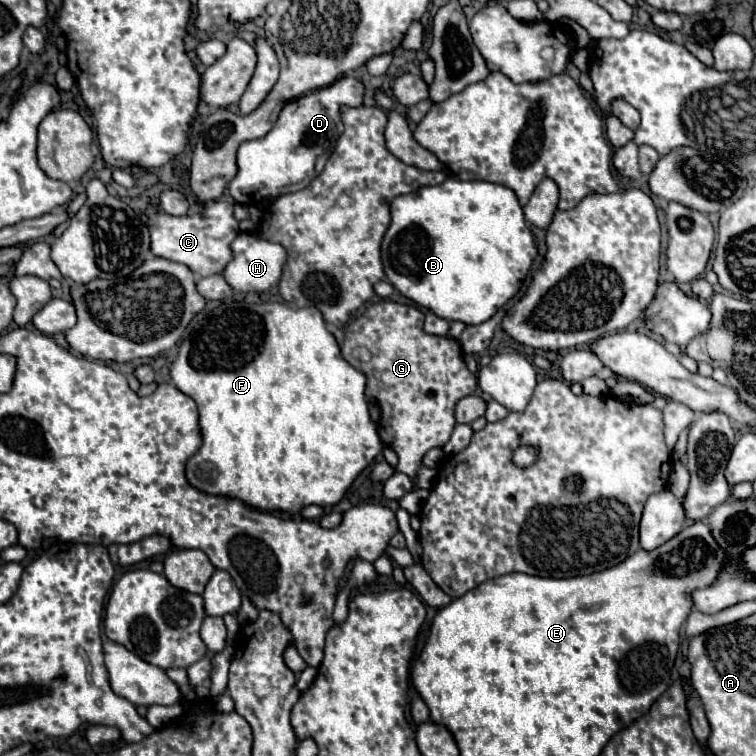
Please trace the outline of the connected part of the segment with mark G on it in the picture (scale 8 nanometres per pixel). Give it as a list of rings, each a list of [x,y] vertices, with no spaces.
[[[393,301],[375,303],[363,315],[359,315],[355,321],[347,325],[345,341],[341,347],[343,359],[367,377],[365,395],[373,399],[381,409],[379,437],[385,445],[389,445],[399,455],[397,471],[409,477],[415,477],[417,469],[423,463],[423,455],[429,449],[443,447],[449,441],[451,431],[455,427],[455,415],[453,415],[455,403],[461,397],[473,395],[477,391],[477,379],[463,361],[463,351],[459,341],[453,337],[437,337],[425,333],[423,319],[425,315],[413,305],[403,305]]]

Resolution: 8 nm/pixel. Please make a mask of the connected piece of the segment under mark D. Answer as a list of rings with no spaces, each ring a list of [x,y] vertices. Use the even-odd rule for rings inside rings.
[[[341,77],[329,87],[311,91],[295,101],[289,101],[273,129],[255,141],[241,143],[237,151],[237,165],[239,171],[235,179],[229,183],[231,197],[241,205],[257,205],[263,199],[275,199],[285,193],[295,193],[305,187],[317,177],[315,165],[319,157],[327,157],[343,133],[341,121],[341,107],[363,107],[363,93],[365,87],[355,77]]]

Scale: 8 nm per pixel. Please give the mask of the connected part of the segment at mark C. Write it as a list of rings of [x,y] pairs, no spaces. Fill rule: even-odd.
[[[225,201],[207,203],[201,213],[191,217],[189,215],[173,217],[149,207],[147,217],[149,217],[149,233],[151,233],[151,251],[157,257],[183,263],[199,277],[223,273],[227,263],[231,263],[233,259],[231,243],[239,235],[239,221],[233,217],[231,203]]]

